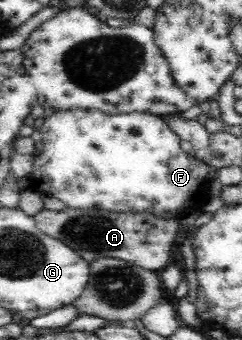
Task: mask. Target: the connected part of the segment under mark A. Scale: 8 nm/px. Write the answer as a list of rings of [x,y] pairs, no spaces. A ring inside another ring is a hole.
[[[44,209],[34,217],[34,220],[38,230],[72,248],[87,263],[99,258],[117,258],[155,272],[160,272],[171,264],[173,260],[171,246],[175,245],[174,239],[181,223],[175,219],[161,220],[147,212],[131,215],[98,209],[66,209],[63,212]]]

